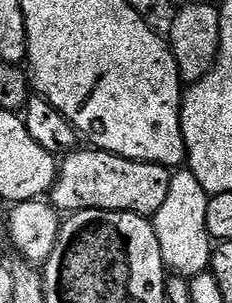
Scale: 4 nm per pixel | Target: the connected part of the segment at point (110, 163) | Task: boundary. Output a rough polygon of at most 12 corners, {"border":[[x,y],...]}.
{"border":[[77,149],[59,160],[57,211],[153,217],[173,172]]}

